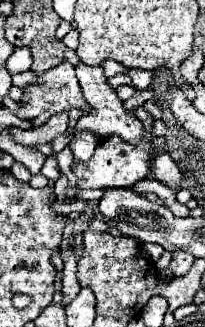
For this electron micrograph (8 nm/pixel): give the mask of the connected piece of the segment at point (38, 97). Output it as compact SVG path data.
M62 61L60 65L38 75L36 81L24 89L20 103L22 107L16 117L24 121L36 119L42 111L50 111L52 115L68 113L70 109L80 109L82 115L90 113L88 103L80 93L74 67L68 61Z

